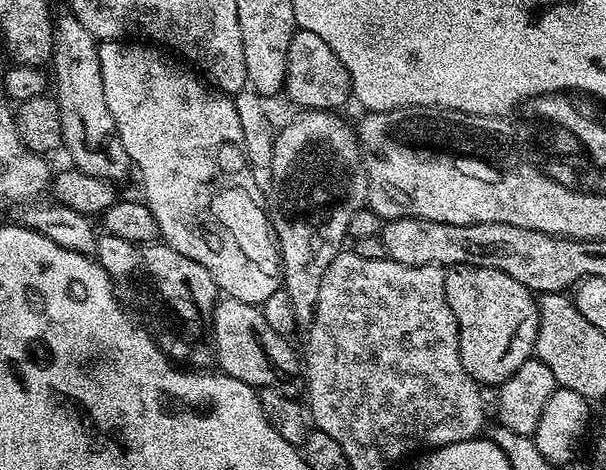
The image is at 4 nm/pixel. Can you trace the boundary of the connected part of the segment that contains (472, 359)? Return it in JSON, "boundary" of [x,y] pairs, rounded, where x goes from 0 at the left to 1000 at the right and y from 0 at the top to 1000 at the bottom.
{"boundary":[[[787,564],[744,566],[733,583],[733,609],[743,662],[749,662],[749,679],[759,706],[759,770],[794,821],[823,823],[835,806],[842,806],[842,798],[848,798],[848,789],[855,789],[855,781],[861,781],[861,772],[880,766],[891,655],[876,615],[855,602],[855,594],[842,594],[842,585],[828,577]]]}

